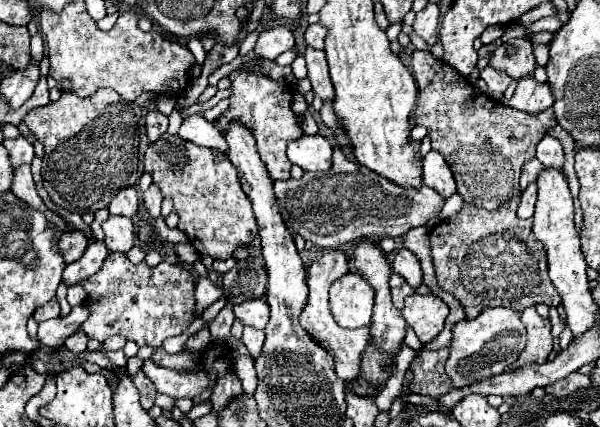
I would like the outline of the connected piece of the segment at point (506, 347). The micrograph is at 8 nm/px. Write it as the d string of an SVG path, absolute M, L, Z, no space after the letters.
M488 308L474 320L462 320L454 326L454 340L450 344L450 358L448 358L448 376L456 388L468 386L476 380L496 376L504 372L510 364L510 356L518 356L526 346L526 328L520 322L520 312L512 308Z

